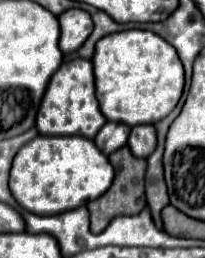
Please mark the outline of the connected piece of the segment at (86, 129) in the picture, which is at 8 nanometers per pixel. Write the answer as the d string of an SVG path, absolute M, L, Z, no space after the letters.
M80 57L64 61L48 83L48 89L36 115L36 129L42 135L82 135L94 139L94 135L102 129L104 123L106 117L102 115L94 93L92 63Z

